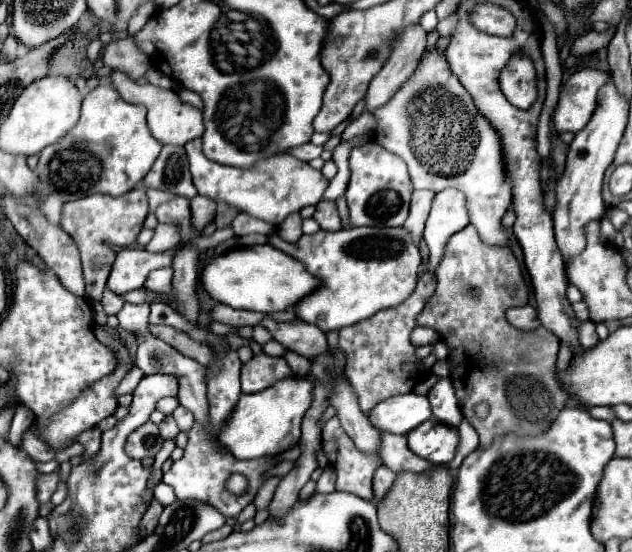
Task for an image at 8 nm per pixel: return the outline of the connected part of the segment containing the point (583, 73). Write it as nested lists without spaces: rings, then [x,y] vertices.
[[[583,68],[561,86],[559,104],[553,112],[557,132],[579,132],[597,106],[597,90],[609,80],[609,72]]]

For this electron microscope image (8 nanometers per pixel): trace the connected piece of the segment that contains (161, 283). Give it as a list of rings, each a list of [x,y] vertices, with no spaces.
[[[167,266],[167,268],[157,268],[149,274],[149,278],[145,280],[145,286],[149,290],[155,290],[155,292],[161,292],[161,294],[169,294],[171,292],[171,280],[173,280],[173,270]]]

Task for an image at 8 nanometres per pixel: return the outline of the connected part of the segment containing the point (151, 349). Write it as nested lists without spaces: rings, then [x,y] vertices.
[[[137,340],[137,358],[135,358],[135,366],[139,366],[143,370],[143,374],[155,374],[155,372],[165,372],[165,374],[175,374],[179,378],[179,402],[181,406],[185,406],[187,410],[193,412],[195,422],[199,422],[201,426],[209,428],[209,402],[207,402],[207,370],[205,366],[201,366],[199,362],[195,362],[193,358],[183,356],[181,352],[177,352],[173,346],[165,344],[163,340]]]

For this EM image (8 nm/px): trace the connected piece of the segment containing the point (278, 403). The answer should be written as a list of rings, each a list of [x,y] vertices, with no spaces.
[[[289,378],[255,394],[241,394],[233,412],[225,420],[217,440],[239,460],[257,460],[281,454],[297,444],[301,436],[301,418],[309,408],[311,382],[305,378]]]

